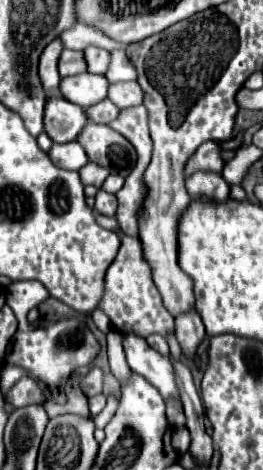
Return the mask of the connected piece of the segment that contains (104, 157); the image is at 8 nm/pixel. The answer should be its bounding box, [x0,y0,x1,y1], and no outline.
[78,122,136,176]

